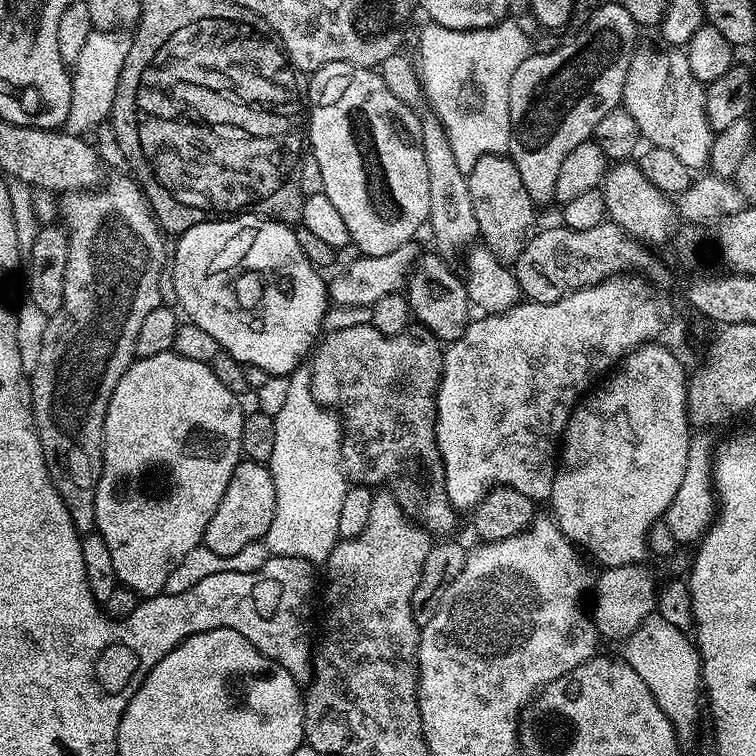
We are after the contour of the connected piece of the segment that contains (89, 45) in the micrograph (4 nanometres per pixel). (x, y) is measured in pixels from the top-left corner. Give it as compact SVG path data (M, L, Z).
M94 30L90 38L86 38L86 46L82 49L82 54L78 54L70 72L72 97L63 131L69 132L71 136L87 137L91 128L98 127L103 120L105 123L111 117L114 94L118 90L118 74L122 74L122 62L126 62L126 54L130 54L131 45L132 36L124 30Z

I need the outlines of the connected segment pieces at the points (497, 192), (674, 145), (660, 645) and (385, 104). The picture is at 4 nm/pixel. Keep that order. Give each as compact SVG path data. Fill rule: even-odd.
M501 154L478 158L478 162L474 162L472 169L467 172L467 180L483 247L490 249L501 262L515 262L538 231L538 206L530 194L526 194L526 186L522 186L522 174L518 174L512 159Z
M672 46L668 52L651 52L650 49L641 47L632 55L630 70L626 74L624 83L624 99L622 107L638 122L638 130L641 137L651 147L671 150L687 168L699 170L707 165L712 158L712 138L713 131L710 122L706 118L706 94L705 84L698 78L694 78L694 73L690 71L687 51L679 47Z
M658 614L647 616L623 641L622 659L629 664L650 686L650 694L654 694L654 702L662 706L662 714L670 718L674 726L674 734L684 753L691 753L700 732L700 708L702 712L702 669L699 651L683 628L670 626ZM701 700L701 704L700 704Z
M330 62L326 66L319 68L317 72L311 73L309 84L306 84L306 140L310 145L310 154L318 162L318 170L322 170L322 186L326 198L330 198L330 202L338 209L338 214L346 222L346 230L350 230L350 238L355 247L360 247L359 251L365 256L377 256L378 254L390 254L390 250L398 250L398 246L409 243L413 239L412 235L419 230L420 227L424 228L429 223L428 215L430 214L430 193L429 193L429 179L427 177L427 166L425 155L422 150L422 126L421 117L415 116L413 105L403 104L398 102L398 98L394 98L394 94L390 94L390 89L386 87L386 82L382 82L379 71L371 68L360 68L357 64L347 64L346 62Z

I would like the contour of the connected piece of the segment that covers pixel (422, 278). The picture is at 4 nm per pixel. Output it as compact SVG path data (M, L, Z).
M439 254L431 255L421 255L415 266L412 267L406 285L408 306L412 310L413 317L417 321L420 319L425 324L423 327L431 335L441 342L451 342L457 340L468 329L470 323L468 292L464 289L463 279L457 273L455 276L444 265L447 264L445 257Z

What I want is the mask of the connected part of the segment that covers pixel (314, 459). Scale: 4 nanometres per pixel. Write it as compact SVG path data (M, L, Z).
M301 366L292 371L288 377L290 386L282 410L274 417L274 454L270 461L270 471L274 482L276 505L274 506L274 522L270 522L270 530L264 535L264 545L273 556L301 556L314 566L327 561L340 540L338 534L338 513L342 507L342 498L346 498L346 490L350 486L344 475L344 467L340 461L340 447L344 430L339 415L333 409L326 408L314 398L312 393L312 369Z

